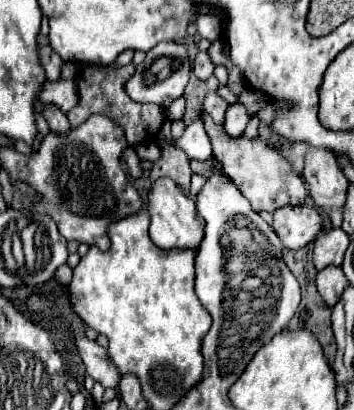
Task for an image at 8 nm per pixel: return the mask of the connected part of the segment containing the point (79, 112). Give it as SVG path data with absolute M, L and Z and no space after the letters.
M135 64L129 66L121 66L121 68L97 68L97 66L89 66L85 70L81 70L81 74L77 76L75 84L79 86L79 104L67 112L67 120L73 128L81 126L91 114L105 114L111 120L115 120L127 136L129 146L137 146L137 144L145 144L145 142L153 142L157 140L161 126L165 122L165 112L161 106L145 106L145 104L137 104L133 102L127 92L125 92L125 82L133 76L135 72Z

